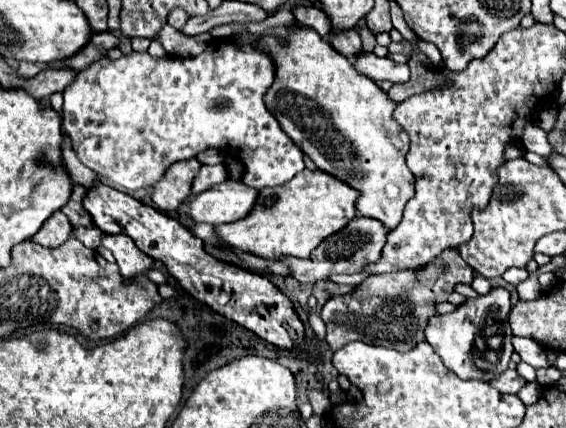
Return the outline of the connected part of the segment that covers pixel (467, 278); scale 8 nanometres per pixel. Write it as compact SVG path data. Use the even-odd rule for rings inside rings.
M444 249L440 257L418 269L372 275L346 295L332 297L324 303L320 317L326 323L326 343L332 351L350 341L362 341L404 353L410 349L410 341L412 345L424 341L428 319L436 315L434 305L444 303L458 283L472 283L472 279L472 267L454 249Z

